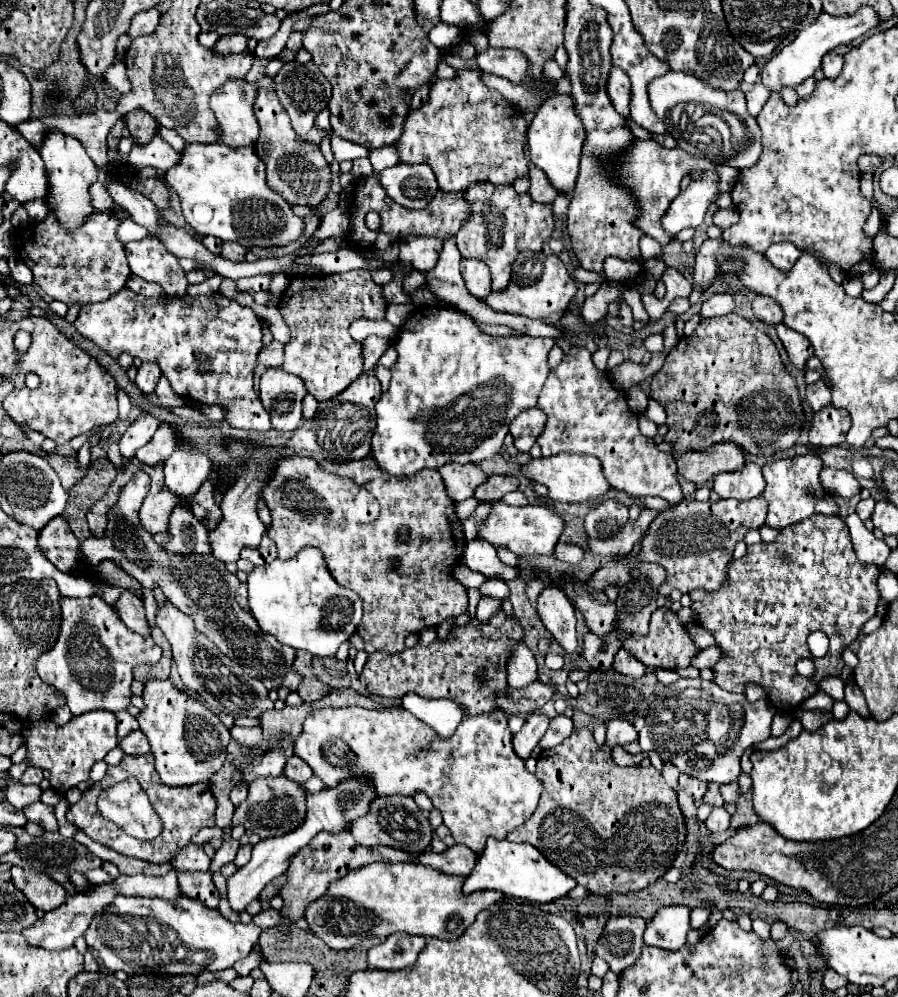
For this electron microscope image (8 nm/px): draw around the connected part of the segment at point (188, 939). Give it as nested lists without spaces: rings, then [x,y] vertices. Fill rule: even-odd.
[[[116,894],[114,902],[108,904],[108,908],[96,912],[92,918],[92,924],[88,926],[84,938],[88,948],[96,950],[100,954],[100,960],[110,972],[126,972],[130,976],[134,974],[192,974],[198,976],[200,972],[216,972],[224,968],[232,968],[236,960],[246,958],[254,944],[258,942],[260,928],[250,924],[232,924],[226,920],[218,910],[212,910],[204,906],[200,900],[192,900],[186,896],[178,896],[176,900],[148,900],[146,896],[120,896]],[[138,920],[148,920],[146,926],[138,926]]]

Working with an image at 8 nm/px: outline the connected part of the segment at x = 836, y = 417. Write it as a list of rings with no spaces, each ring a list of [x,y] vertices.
[[[832,404],[824,406],[820,412],[814,412],[810,426],[810,444],[814,446],[838,446],[844,442],[848,428],[852,426],[852,418],[844,408],[832,408]]]

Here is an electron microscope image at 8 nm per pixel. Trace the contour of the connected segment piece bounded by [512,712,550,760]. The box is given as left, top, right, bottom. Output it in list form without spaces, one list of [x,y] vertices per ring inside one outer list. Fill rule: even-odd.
[[[534,712],[526,718],[522,730],[518,734],[514,734],[512,738],[512,744],[514,744],[514,752],[520,756],[520,758],[528,758],[530,752],[534,750],[534,746],[542,740],[544,732],[548,730],[548,716],[542,714],[542,712]]]

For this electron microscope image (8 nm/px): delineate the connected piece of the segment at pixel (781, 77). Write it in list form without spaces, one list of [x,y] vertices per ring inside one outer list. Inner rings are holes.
[[[864,6],[860,8],[860,12],[854,12],[852,16],[830,16],[826,12],[822,12],[808,28],[804,28],[788,46],[784,46],[778,54],[774,54],[762,68],[762,82],[772,90],[772,92],[780,92],[782,86],[792,86],[796,88],[796,84],[800,84],[804,78],[812,76],[814,70],[820,68],[822,56],[826,52],[830,52],[832,48],[840,46],[840,44],[850,44],[858,38],[862,38],[868,30],[876,28],[880,24],[880,16],[872,6]]]

